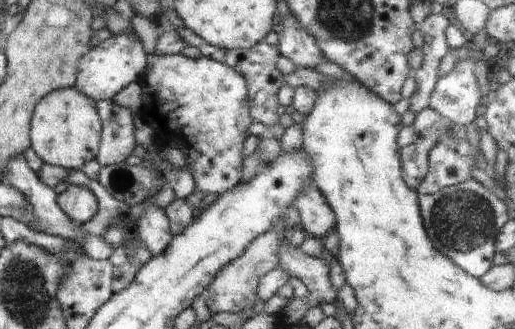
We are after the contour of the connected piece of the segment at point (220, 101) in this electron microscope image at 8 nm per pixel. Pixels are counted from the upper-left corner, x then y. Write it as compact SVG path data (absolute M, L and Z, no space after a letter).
M153 53L147 57L147 67L144 75L163 75L163 93L169 93L169 111L175 115L175 127L189 139L189 155L187 155L186 166L191 172L195 190L203 193L204 196L209 193L213 195L223 195L233 189L241 181L243 175L243 143L249 136L248 129L253 122L247 105L247 83L241 73L231 69L228 65L210 60L208 57L199 57L193 59L182 55L181 53L167 53L159 55Z

